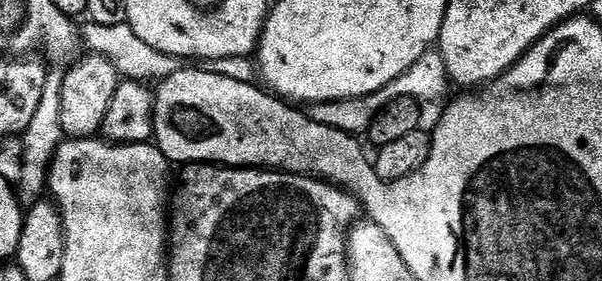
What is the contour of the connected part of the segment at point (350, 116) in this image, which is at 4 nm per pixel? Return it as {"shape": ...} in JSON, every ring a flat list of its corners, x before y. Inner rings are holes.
{"shape":[[431,51,420,59,416,59,416,63,412,63,412,67,408,67,408,71,404,71,404,75,400,75,400,79,388,83,388,87,384,87,367,97,362,97,358,101,325,101,325,103,316,103,309,106,308,116,316,123,324,123,324,127,332,127,336,131,366,135,370,132,372,119,376,119,376,115,384,107,388,107,388,103,392,99,411,97,416,99,416,103,422,112,422,128,432,131,440,123,440,119,444,115,448,104,446,92,449,89,452,89,452,82,446,70,444,59,441,53]]}

